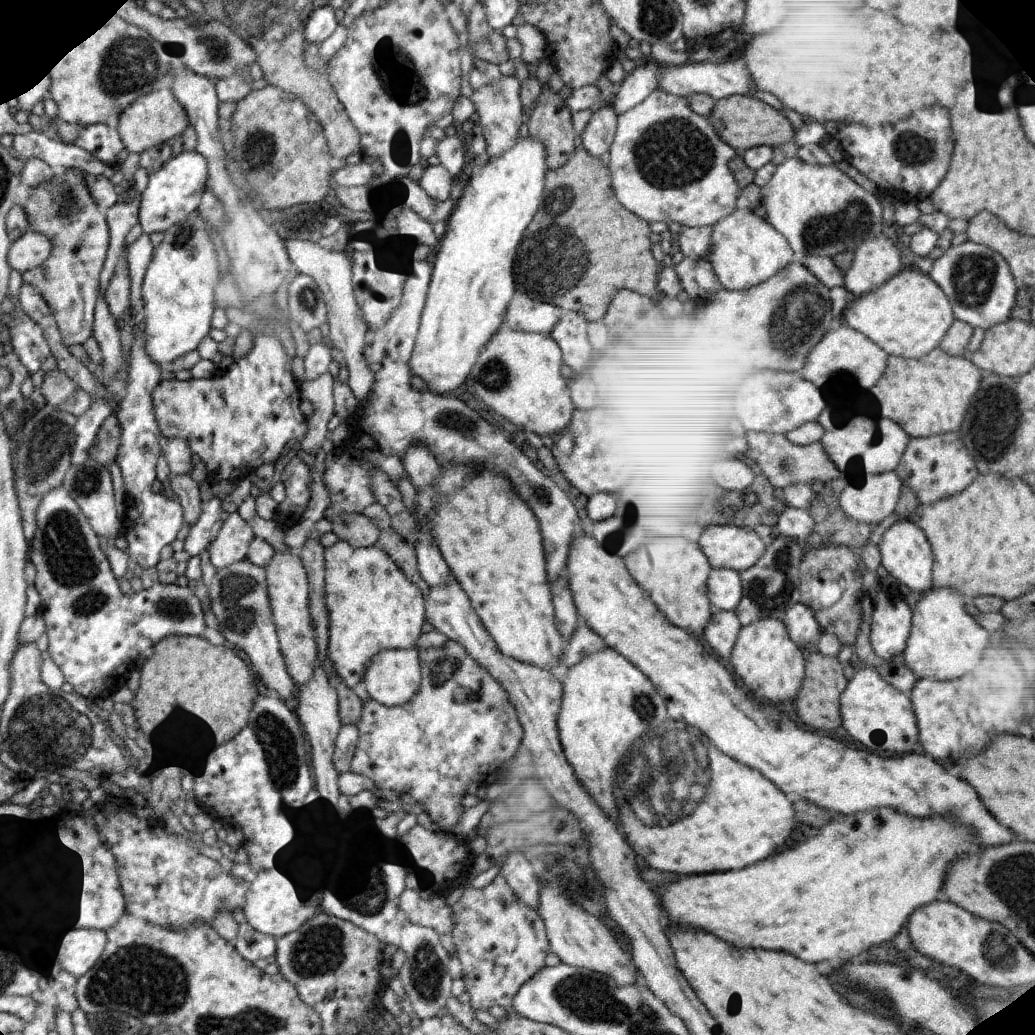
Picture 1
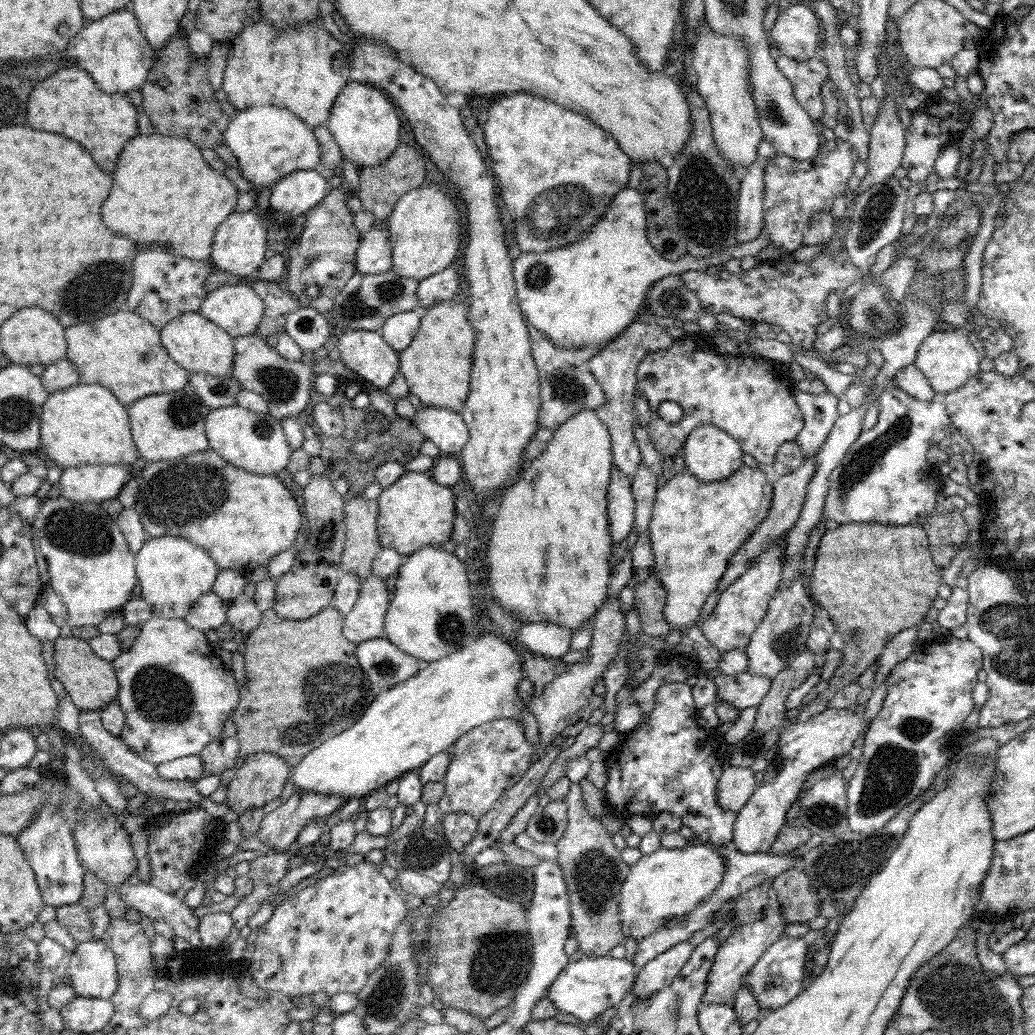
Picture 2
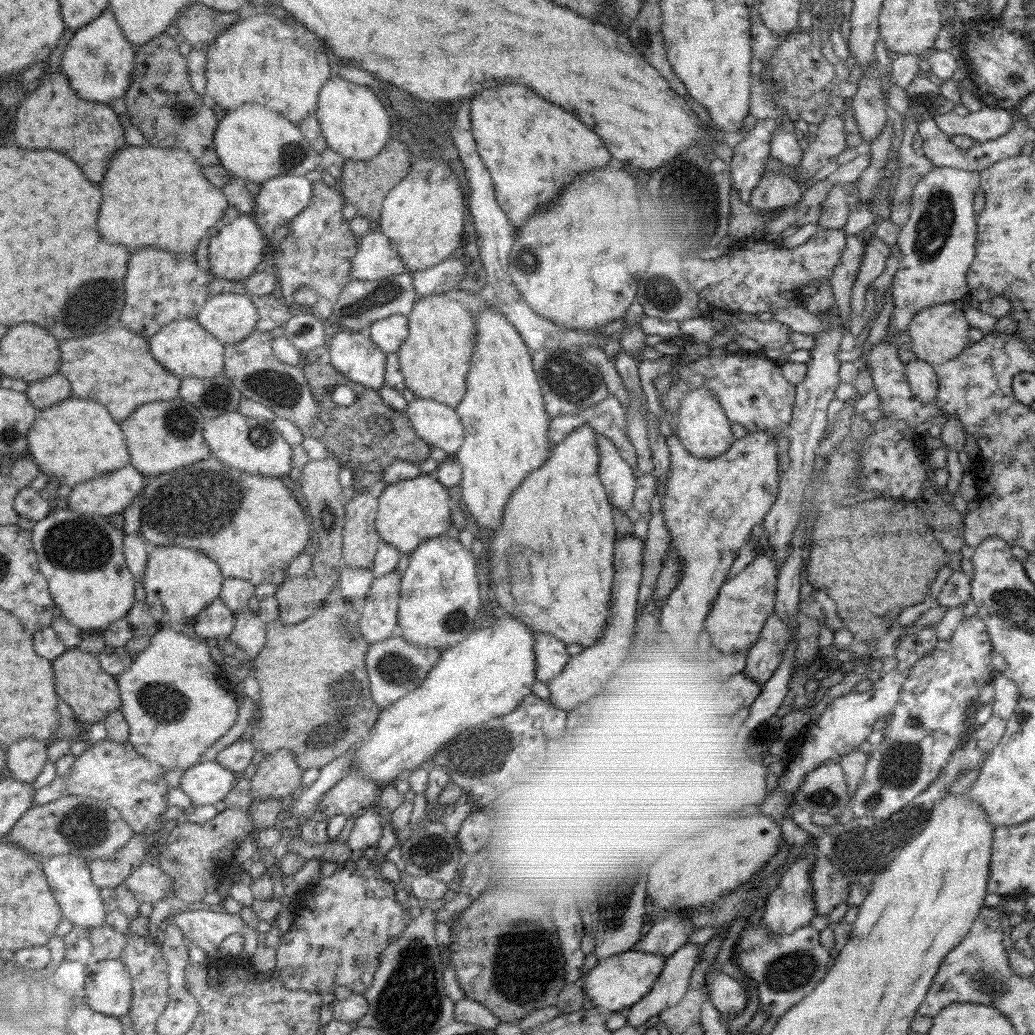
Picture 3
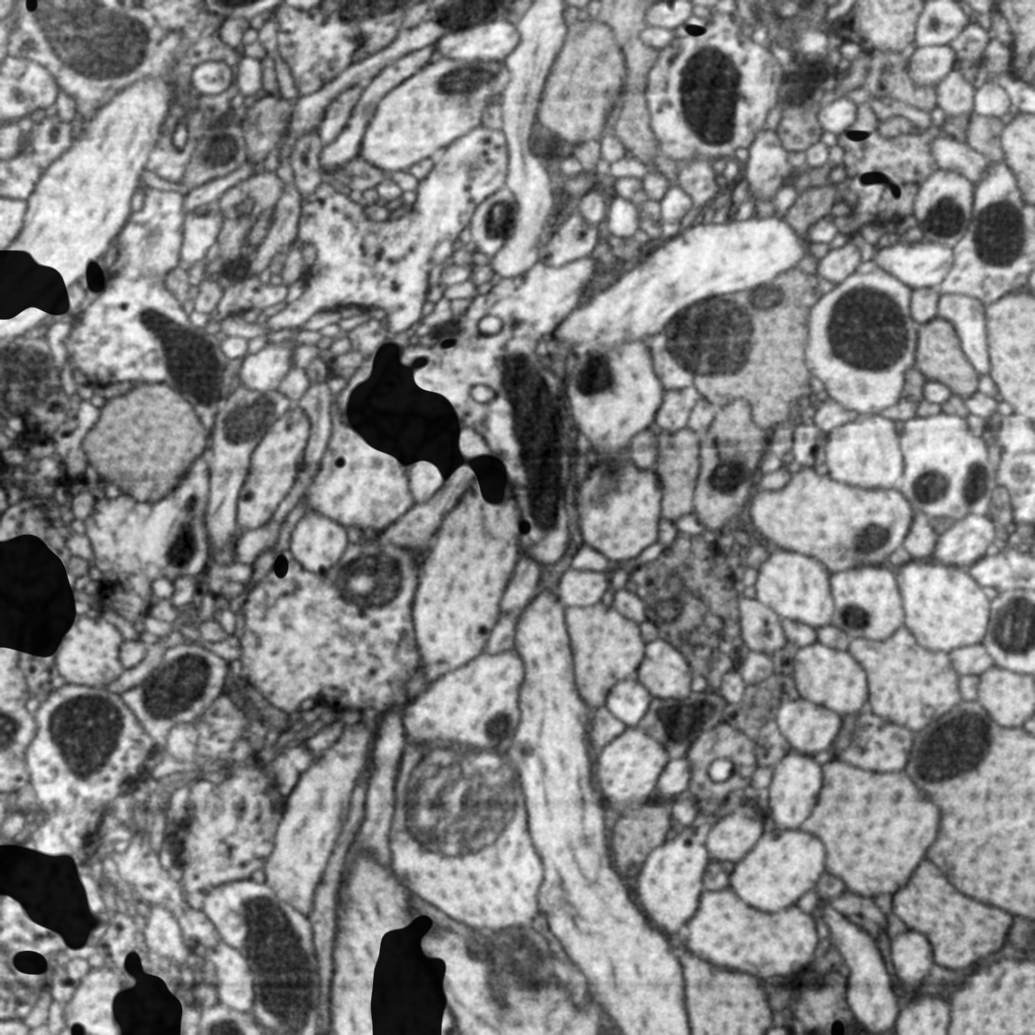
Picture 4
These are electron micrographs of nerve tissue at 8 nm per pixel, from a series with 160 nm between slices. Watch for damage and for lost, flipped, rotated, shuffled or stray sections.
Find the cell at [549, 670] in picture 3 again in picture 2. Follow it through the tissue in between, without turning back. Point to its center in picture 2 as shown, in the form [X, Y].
[548, 638]

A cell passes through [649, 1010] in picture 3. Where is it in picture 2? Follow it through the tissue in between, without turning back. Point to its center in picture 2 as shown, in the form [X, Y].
[660, 970]

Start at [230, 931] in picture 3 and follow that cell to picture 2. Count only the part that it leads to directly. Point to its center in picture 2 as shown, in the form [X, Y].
[155, 905]

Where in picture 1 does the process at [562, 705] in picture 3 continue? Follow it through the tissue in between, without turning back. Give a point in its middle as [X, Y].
[333, 271]

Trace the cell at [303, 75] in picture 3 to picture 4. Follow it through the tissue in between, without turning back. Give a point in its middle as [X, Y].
[726, 931]

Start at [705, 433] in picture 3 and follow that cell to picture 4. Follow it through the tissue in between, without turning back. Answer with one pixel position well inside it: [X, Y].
[319, 542]

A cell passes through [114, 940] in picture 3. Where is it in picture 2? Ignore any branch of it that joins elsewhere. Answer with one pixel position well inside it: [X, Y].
[76, 919]

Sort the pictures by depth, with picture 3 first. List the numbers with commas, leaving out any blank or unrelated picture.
3, 2, 1, 4

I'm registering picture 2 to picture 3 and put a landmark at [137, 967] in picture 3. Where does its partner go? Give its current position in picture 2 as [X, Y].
[118, 949]

